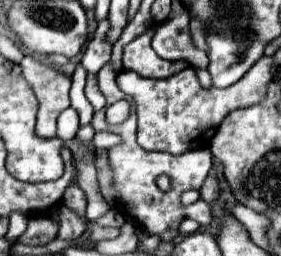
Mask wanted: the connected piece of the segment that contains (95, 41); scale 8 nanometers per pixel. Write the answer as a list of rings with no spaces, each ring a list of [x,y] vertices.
[[[102,20],[92,36],[92,40],[86,44],[84,50],[84,58],[82,58],[82,66],[88,72],[98,72],[102,64],[106,64],[110,60],[112,54],[112,46],[106,42],[106,32],[108,32],[108,20]]]

